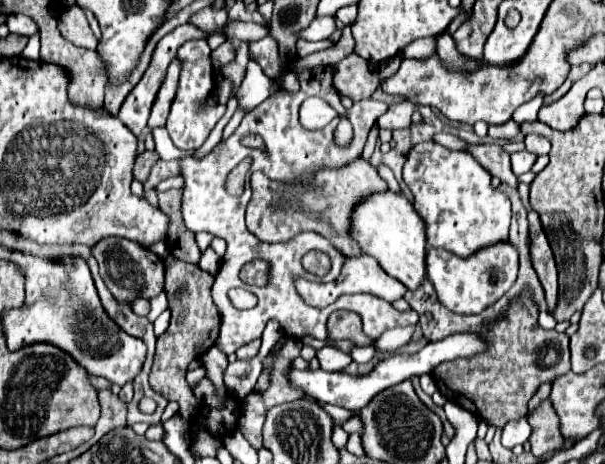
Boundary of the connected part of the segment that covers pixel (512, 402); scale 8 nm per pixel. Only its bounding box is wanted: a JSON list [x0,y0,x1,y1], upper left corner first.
[433,293,571,429]

